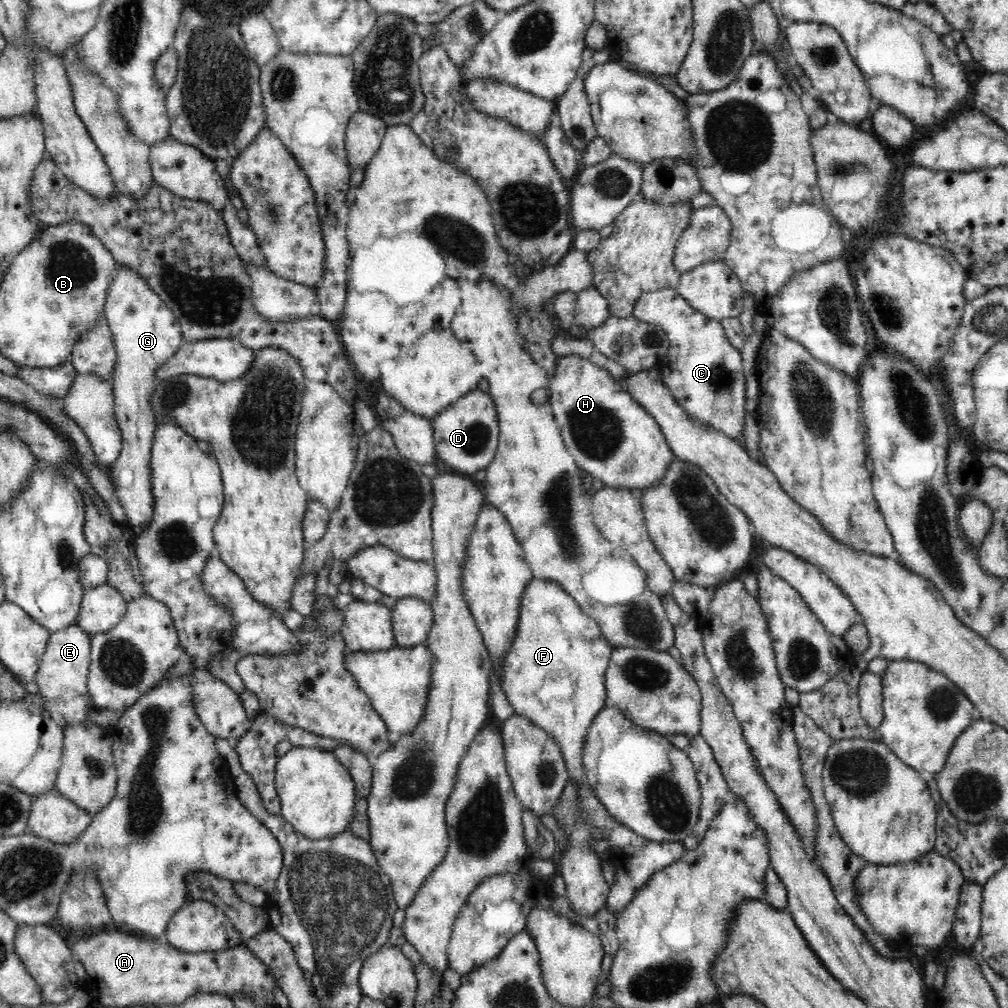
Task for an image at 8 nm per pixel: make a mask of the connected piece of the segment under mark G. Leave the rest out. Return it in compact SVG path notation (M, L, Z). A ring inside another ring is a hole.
M118 264L115 274L103 306L117 354L111 380L114 395L112 407L122 440L120 456L111 465L110 480L120 505L125 509L126 524L138 538L150 526L154 514L150 459L157 420L150 396L158 382L156 370L176 354L183 338L178 319L160 295L140 277L140 273Z

